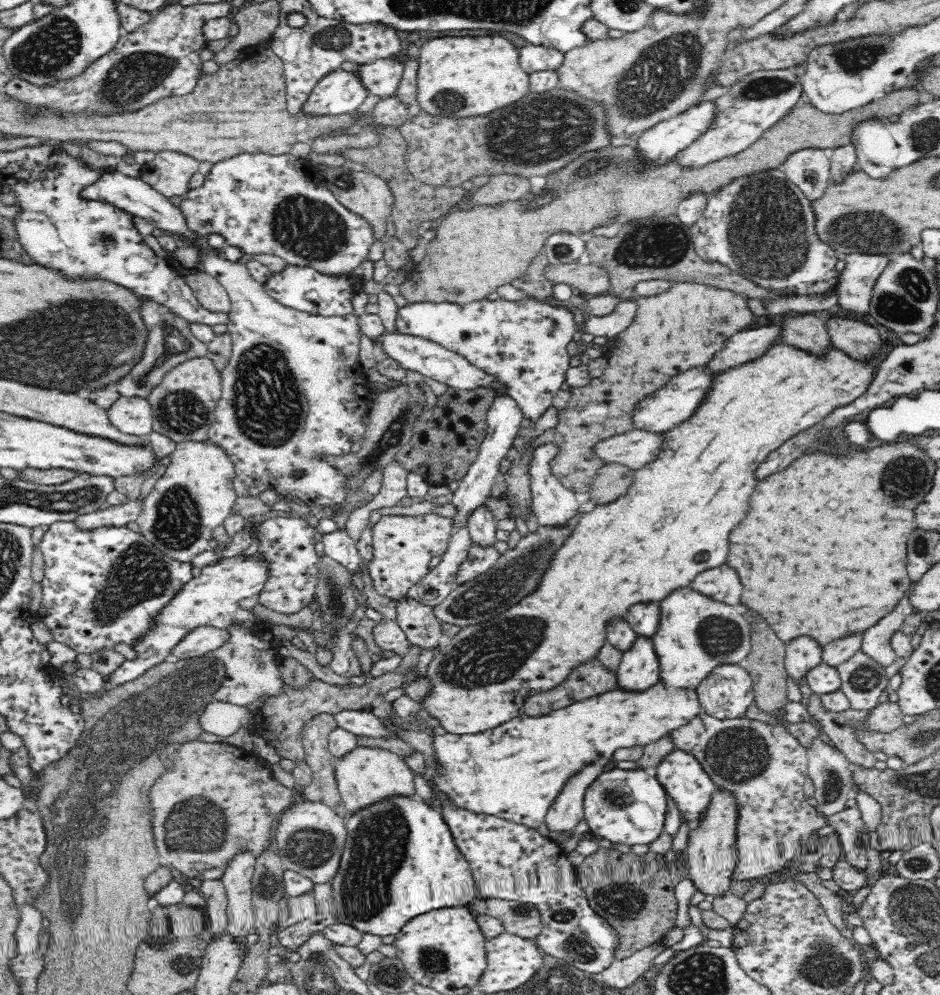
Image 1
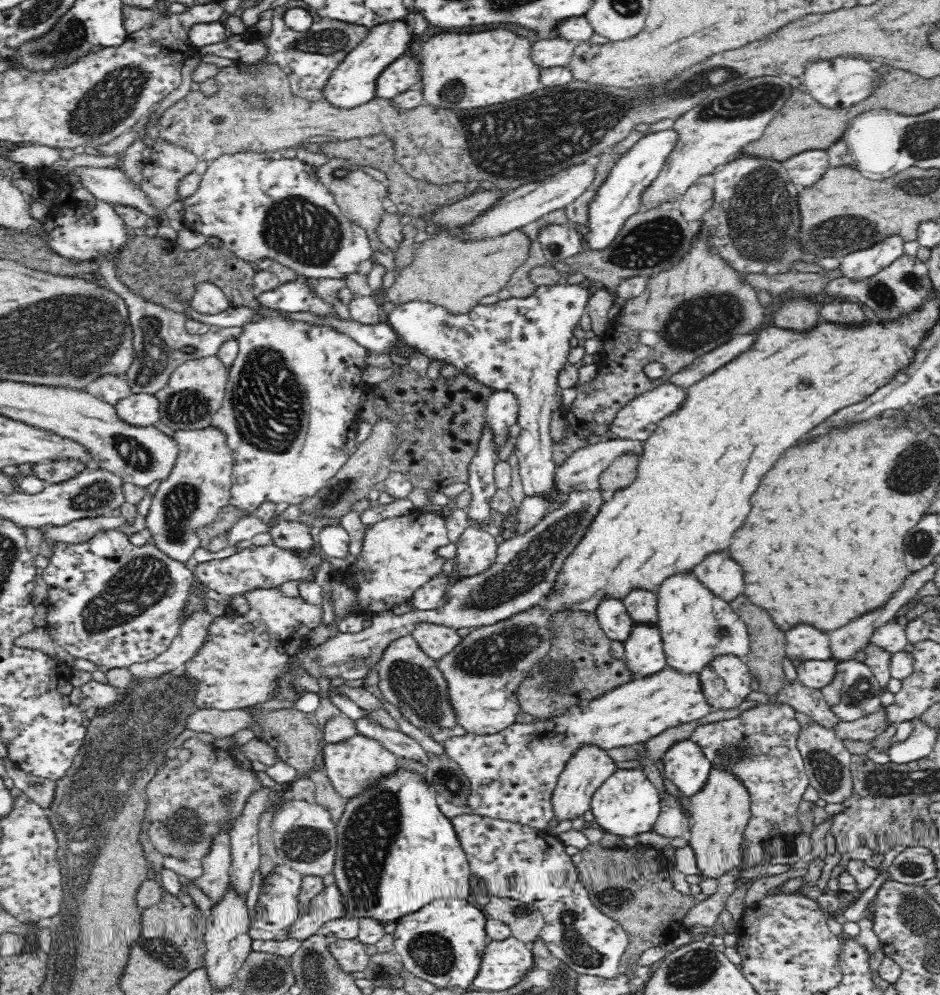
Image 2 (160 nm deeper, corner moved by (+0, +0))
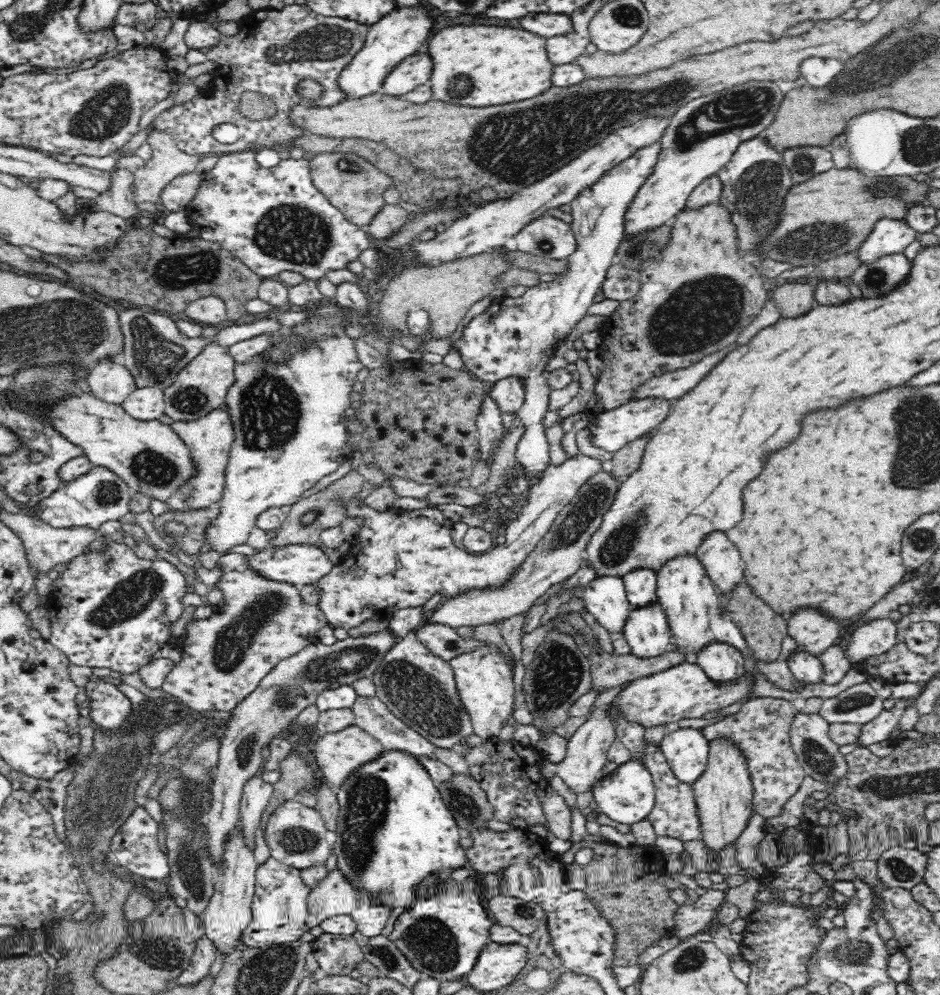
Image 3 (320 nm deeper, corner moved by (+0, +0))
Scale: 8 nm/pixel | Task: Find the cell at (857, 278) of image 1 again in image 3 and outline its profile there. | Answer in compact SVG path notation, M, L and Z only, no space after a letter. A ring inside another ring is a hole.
M884 218L879 220L867 239L855 251L861 264L876 263L884 256L904 252L904 248L916 240L916 231L906 222Z

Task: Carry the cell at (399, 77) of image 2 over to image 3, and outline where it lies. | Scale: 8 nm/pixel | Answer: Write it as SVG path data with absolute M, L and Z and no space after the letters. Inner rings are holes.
M427 52L407 56L383 80L381 85L384 92L392 96L402 97L407 92L428 84L427 80L432 65Z

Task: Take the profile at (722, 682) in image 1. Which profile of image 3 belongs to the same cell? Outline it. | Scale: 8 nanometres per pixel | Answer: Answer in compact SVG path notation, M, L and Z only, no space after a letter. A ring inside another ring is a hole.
M708 644L695 661L718 687L731 687L742 676L747 676L741 652L729 644Z

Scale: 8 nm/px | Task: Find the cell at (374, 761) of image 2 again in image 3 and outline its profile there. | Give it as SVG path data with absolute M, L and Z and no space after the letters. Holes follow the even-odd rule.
M358 725L350 726L346 730L338 732L328 732L328 734L316 735L316 742L313 749L316 764L322 770L323 780L331 788L340 789L346 780L349 780L360 768L366 764L374 763L384 755L384 747L376 738L370 736Z

